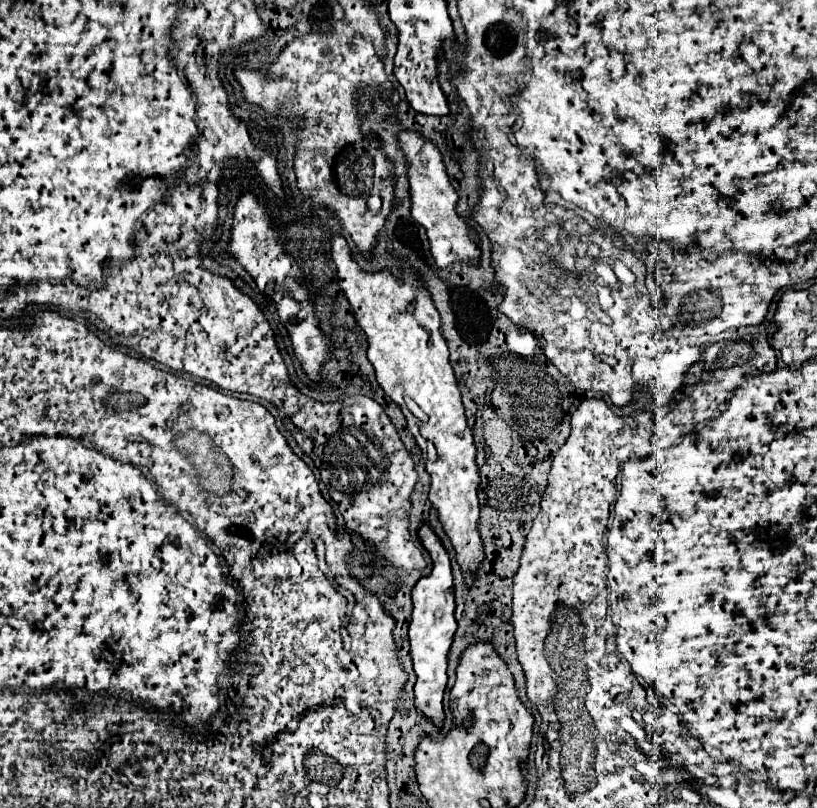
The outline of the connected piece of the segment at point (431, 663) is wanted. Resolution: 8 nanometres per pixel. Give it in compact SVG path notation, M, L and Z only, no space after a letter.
M424 523L420 527L420 541L424 545L424 549L430 553L434 569L428 577L422 577L412 589L414 611L412 611L412 621L410 621L410 653L414 659L414 671L418 675L418 681L414 685L414 695L416 695L416 709L422 715L422 719L432 721L440 729L444 723L442 695L444 695L446 679L448 679L446 677L446 657L448 657L448 651L452 645L452 637L456 633L454 583L452 583L450 557L428 523Z

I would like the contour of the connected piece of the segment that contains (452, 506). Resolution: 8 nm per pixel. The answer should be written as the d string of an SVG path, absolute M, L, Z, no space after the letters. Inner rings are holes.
M332 237L330 243L332 257L338 267L340 287L356 313L358 325L368 337L368 361L374 365L376 379L384 393L390 395L402 409L408 429L422 451L426 471L432 477L430 503L434 505L438 519L456 549L464 583L472 587L480 563L484 561L484 543L478 533L480 471L476 465L472 429L466 423L456 377L448 363L448 345L440 333L440 315L430 299L430 293L420 281L416 281L416 275L408 265L396 269L396 277L390 271L364 273L352 259L348 243L342 237ZM406 397L418 405L418 415L408 409ZM428 441L436 447L436 461L426 457Z

